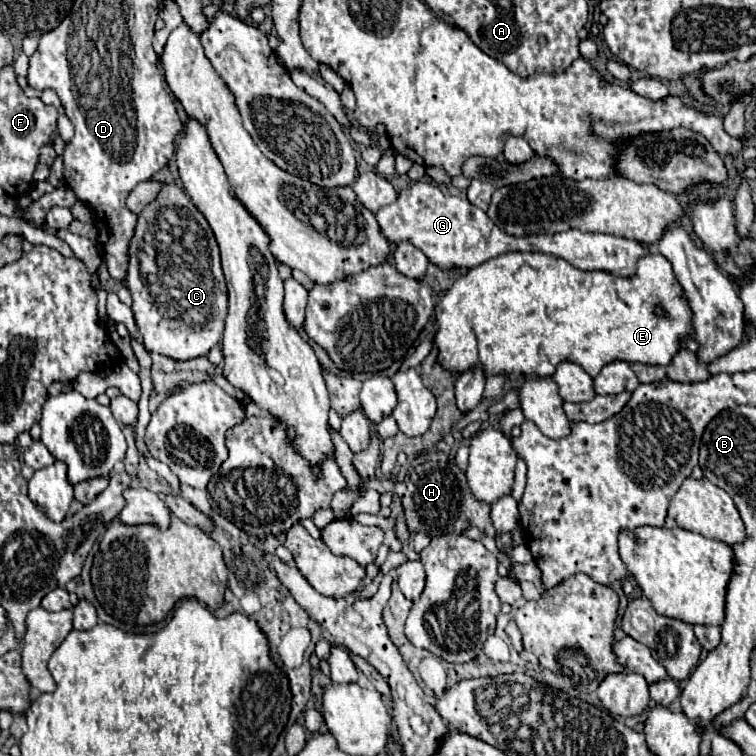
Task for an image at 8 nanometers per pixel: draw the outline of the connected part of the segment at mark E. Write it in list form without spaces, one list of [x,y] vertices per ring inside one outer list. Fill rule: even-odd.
[[[650,251],[648,255],[638,259],[636,265],[636,273],[632,277],[618,277],[606,271],[578,271],[574,265],[570,265],[564,259],[558,257],[550,257],[544,253],[504,253],[498,255],[496,259],[490,259],[478,267],[472,267],[464,277],[460,277],[452,289],[444,295],[444,299],[436,305],[436,321],[438,321],[438,331],[434,337],[434,345],[438,349],[438,361],[444,369],[450,371],[466,371],[472,365],[476,365],[478,361],[484,365],[484,373],[492,375],[492,373],[534,373],[540,377],[550,377],[556,369],[558,363],[562,361],[572,361],[576,365],[580,365],[590,377],[594,377],[606,363],[622,359],[628,363],[646,363],[646,365],[668,365],[674,355],[682,349],[682,343],[686,337],[692,335],[694,331],[694,323],[692,323],[692,309],[686,301],[686,295],[682,293],[682,285],[678,283],[674,269],[670,265],[670,261],[666,257],[662,257],[656,251]],[[656,309],[662,309],[664,313],[658,315]]]

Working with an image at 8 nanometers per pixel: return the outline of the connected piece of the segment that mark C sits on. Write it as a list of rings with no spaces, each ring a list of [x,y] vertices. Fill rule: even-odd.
[[[166,183],[162,193],[138,215],[138,225],[134,237],[130,241],[128,251],[128,273],[126,273],[126,287],[132,293],[132,311],[138,325],[138,331],[144,339],[144,349],[148,353],[160,353],[172,359],[194,359],[206,355],[224,333],[224,319],[228,313],[228,293],[221,266],[221,257],[214,233],[204,215],[198,211],[190,197],[180,189],[176,183]],[[158,205],[178,205],[178,209],[188,209],[190,216],[190,263],[180,265],[180,271],[166,269],[164,263],[158,265],[158,275],[148,277],[138,269],[138,249],[142,247],[142,237],[146,229],[150,229],[150,221],[154,221],[154,213],[158,213]],[[196,241],[196,245],[194,245]]]

